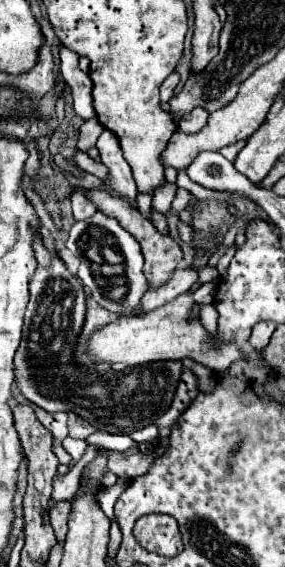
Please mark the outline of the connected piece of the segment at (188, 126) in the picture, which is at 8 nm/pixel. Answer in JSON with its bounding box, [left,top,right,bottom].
[179,108,209,134]

